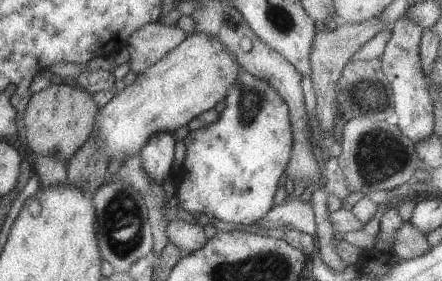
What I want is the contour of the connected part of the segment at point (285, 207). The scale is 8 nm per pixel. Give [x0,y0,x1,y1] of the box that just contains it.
[254,198,317,236]

